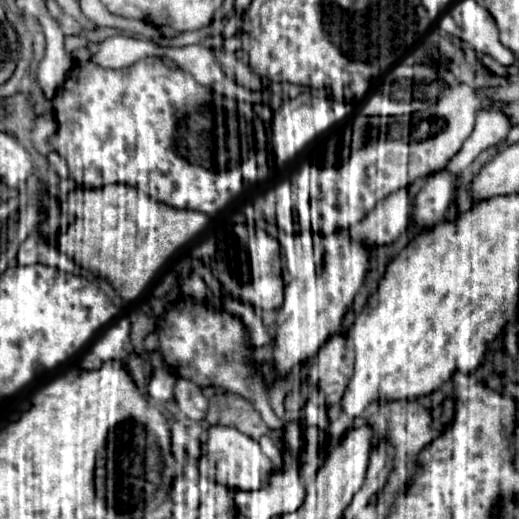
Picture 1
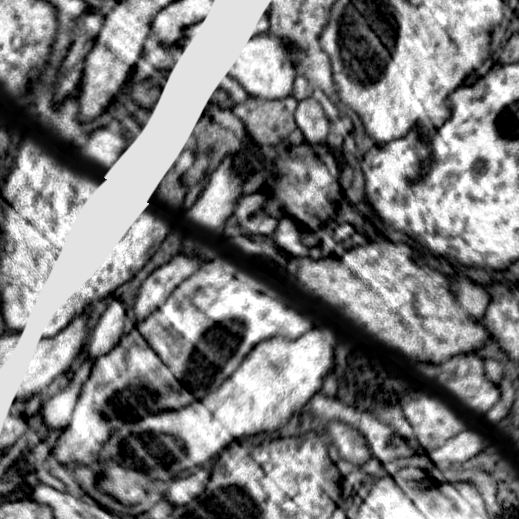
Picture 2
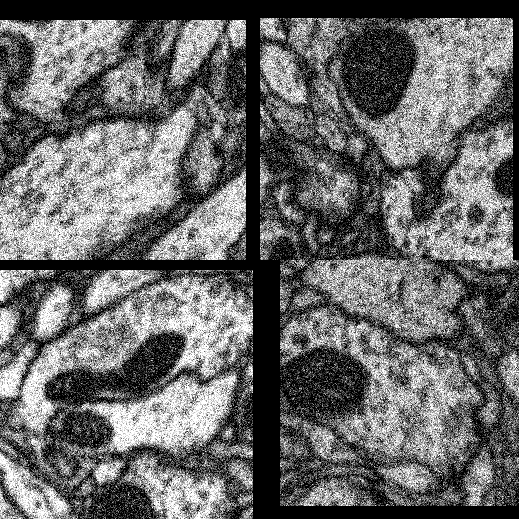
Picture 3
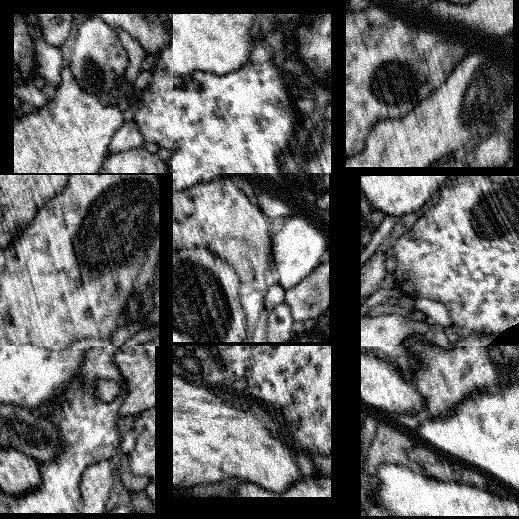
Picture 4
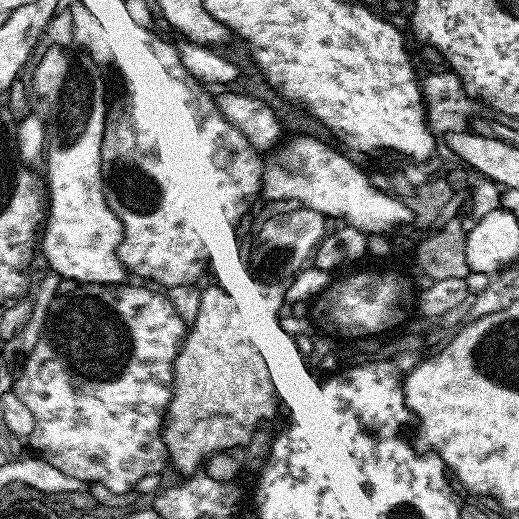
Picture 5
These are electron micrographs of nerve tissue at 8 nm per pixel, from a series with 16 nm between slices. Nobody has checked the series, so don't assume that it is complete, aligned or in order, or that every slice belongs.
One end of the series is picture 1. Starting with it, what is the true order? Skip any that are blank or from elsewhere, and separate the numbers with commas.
1, 3, 2, 5, 4

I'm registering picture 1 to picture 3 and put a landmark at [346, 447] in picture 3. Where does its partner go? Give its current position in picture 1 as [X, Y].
[184, 64]

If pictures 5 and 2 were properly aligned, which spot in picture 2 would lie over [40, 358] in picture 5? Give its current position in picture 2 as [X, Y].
[399, 420]

